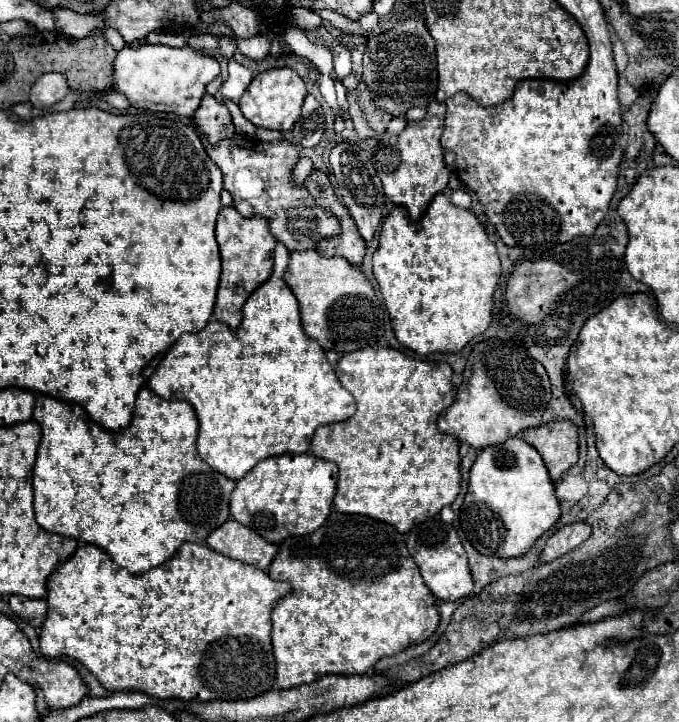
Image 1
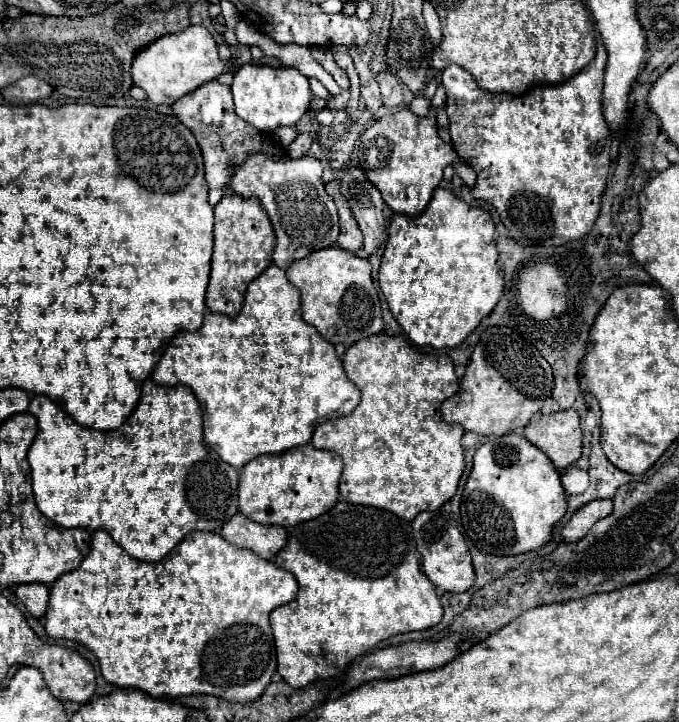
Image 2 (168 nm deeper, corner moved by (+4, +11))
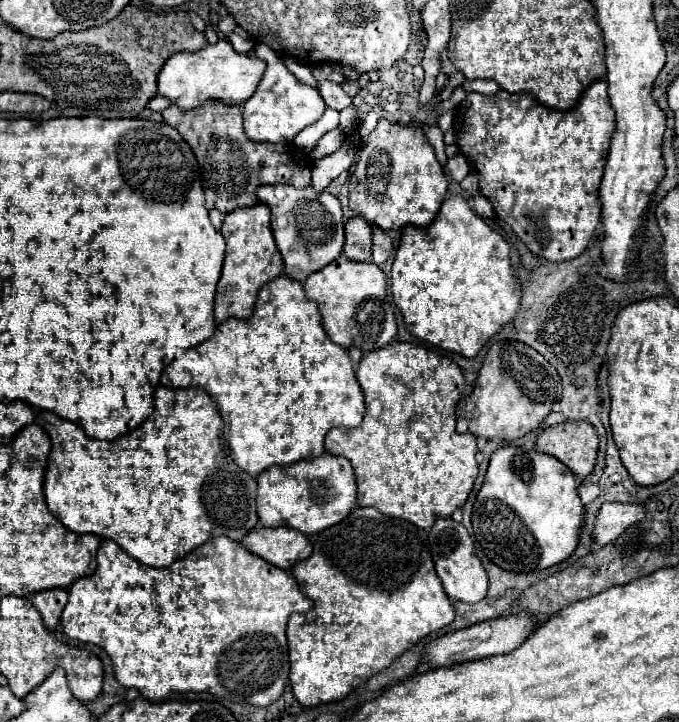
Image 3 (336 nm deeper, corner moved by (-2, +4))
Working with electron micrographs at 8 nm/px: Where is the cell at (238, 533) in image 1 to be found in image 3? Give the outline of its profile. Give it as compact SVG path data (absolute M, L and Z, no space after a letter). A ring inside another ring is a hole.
M255 528L241 542L249 552L255 552L263 560L291 570L297 562L305 560L313 552L309 538L293 528Z

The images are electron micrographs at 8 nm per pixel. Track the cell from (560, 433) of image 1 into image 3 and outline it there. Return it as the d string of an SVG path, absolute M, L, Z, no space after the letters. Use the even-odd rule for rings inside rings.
M563 422L547 428L537 436L535 450L561 460L579 480L585 480L597 462L599 438L591 424Z

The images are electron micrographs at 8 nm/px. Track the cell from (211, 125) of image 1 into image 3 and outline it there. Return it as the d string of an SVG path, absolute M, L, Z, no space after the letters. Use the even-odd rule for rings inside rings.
M207 102L195 110L181 110L179 106L169 106L161 112L163 120L175 128L183 140L191 146L199 168L201 182L205 190L207 210L215 208L223 216L235 212L237 208L249 208L259 204L255 188L263 184L291 184L295 188L305 188L311 182L313 160L295 144L255 144L247 140L243 132L243 108L225 106L219 102Z

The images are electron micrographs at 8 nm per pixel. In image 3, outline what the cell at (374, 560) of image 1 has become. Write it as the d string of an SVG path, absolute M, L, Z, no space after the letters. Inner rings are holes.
M355 508L343 522L311 536L313 554L293 568L293 576L315 606L307 614L289 618L287 640L293 694L303 706L343 700L367 678L385 670L395 658L413 648L421 638L449 626L455 606L447 598L429 552L427 530L411 522L381 514L377 508Z

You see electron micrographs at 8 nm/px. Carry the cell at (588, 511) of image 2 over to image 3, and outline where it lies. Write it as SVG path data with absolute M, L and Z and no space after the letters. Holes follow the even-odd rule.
M609 502L603 504L597 516L595 524L595 542L599 546L609 544L611 540L619 538L629 526L641 522L645 518L643 504L621 504L621 502Z

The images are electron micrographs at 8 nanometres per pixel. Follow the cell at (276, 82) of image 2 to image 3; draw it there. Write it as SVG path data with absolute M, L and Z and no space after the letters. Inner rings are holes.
M263 43L255 44L255 55L260 60L267 62L267 70L263 80L259 82L255 94L243 104L243 126L245 126L245 136L253 142L293 142L293 138L309 124L319 120L325 112L325 102L321 94L297 80L289 68L285 66L283 58L278 52L272 50Z

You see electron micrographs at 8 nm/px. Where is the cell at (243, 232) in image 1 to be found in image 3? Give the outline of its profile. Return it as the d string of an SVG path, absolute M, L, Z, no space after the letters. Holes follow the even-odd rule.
M257 204L227 214L223 220L221 234L227 242L227 254L225 254L221 280L217 284L217 294L215 294L217 324L225 322L227 318L249 318L261 286L281 276L283 272L283 260L271 232L271 216L267 204Z

